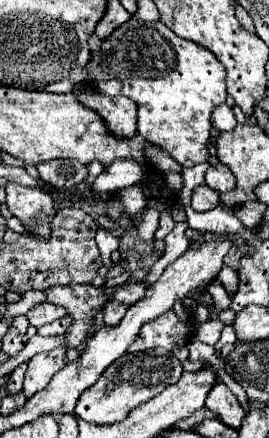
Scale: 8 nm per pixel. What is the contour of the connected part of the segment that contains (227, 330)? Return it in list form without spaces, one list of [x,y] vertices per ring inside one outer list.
[[[231,325],[226,326],[220,336],[219,341],[215,344],[216,351],[220,351],[224,344],[235,344],[237,342],[236,333]]]

